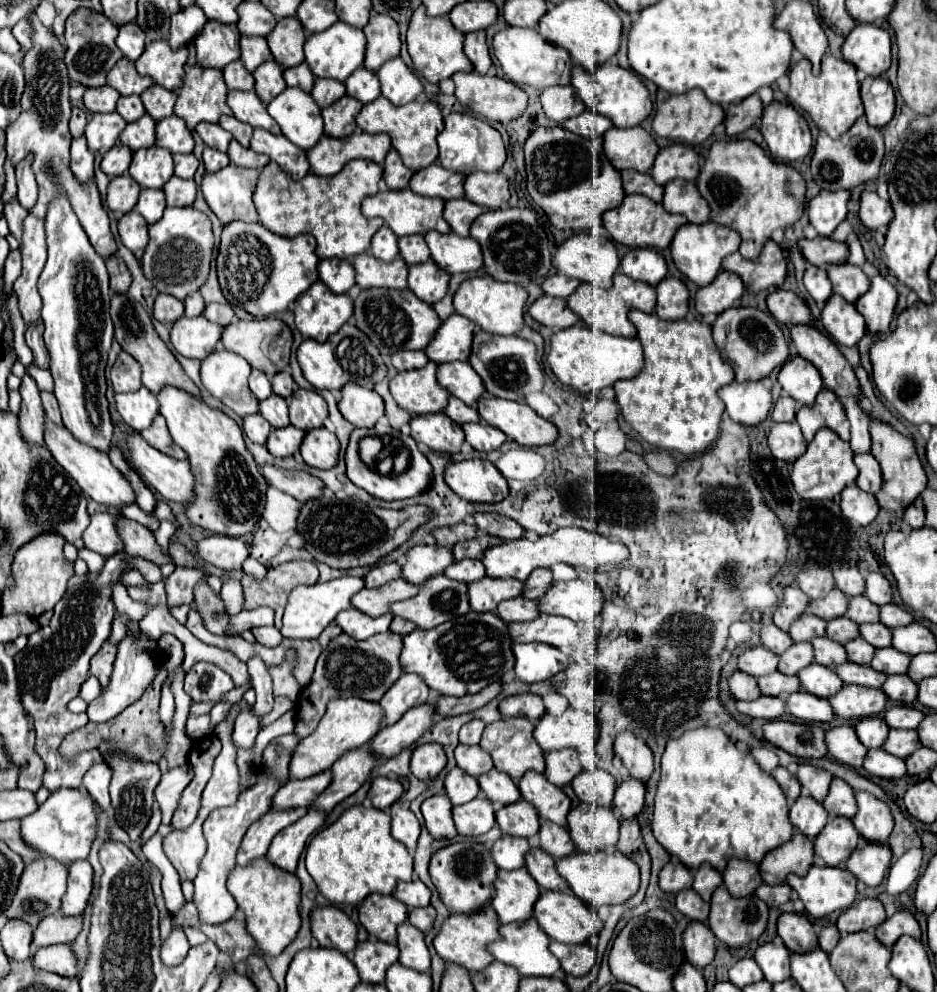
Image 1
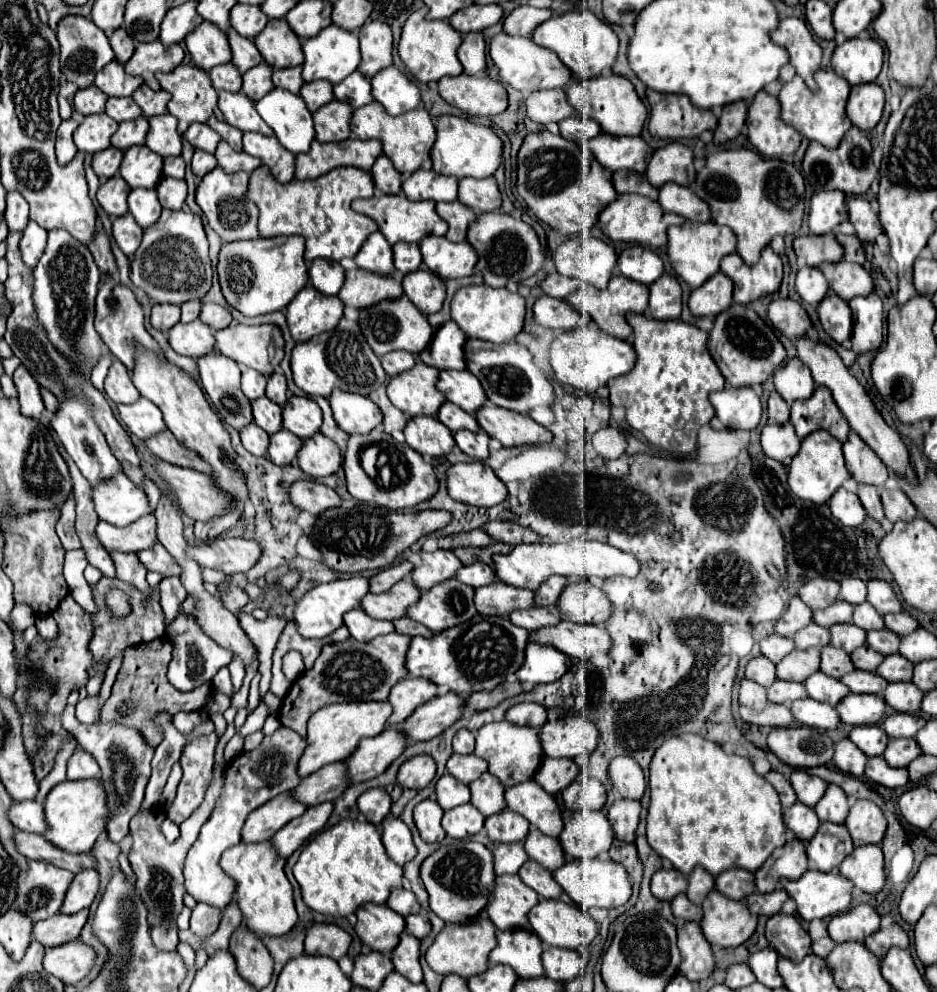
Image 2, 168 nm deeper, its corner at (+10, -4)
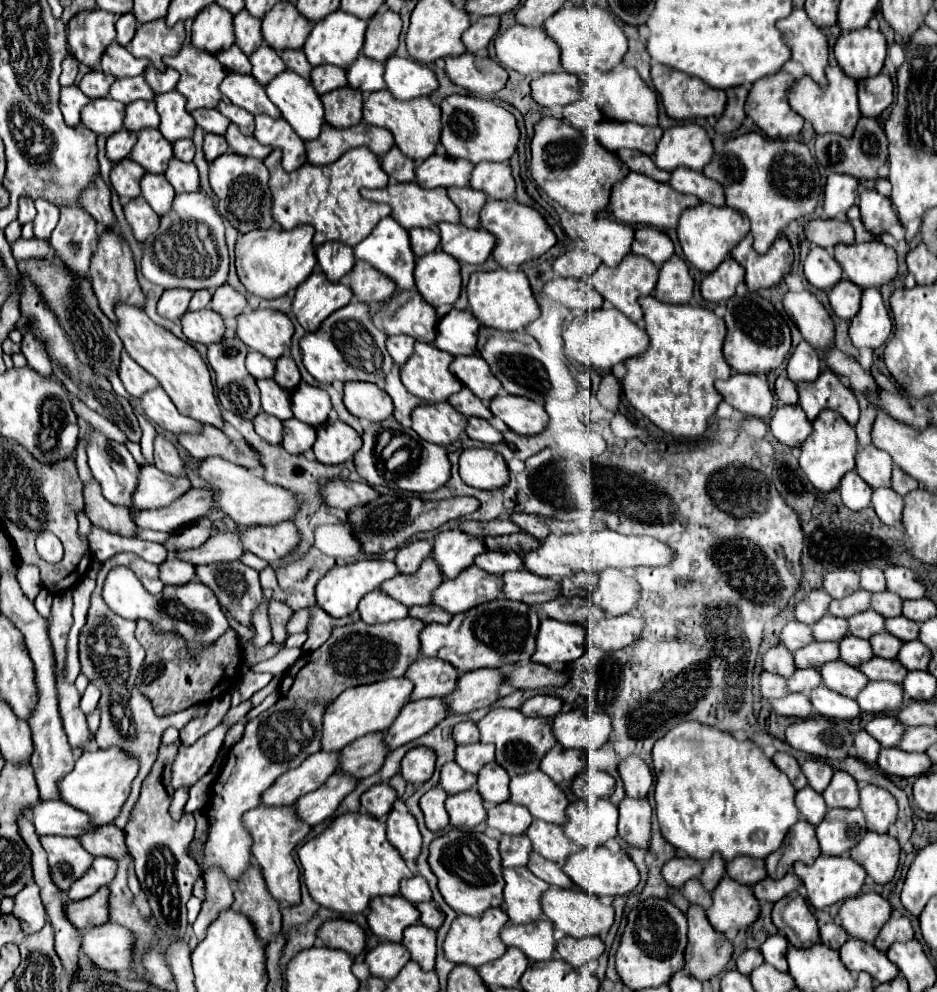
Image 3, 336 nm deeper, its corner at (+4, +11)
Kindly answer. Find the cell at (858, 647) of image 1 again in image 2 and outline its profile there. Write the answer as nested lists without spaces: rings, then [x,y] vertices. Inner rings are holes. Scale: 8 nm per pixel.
[[[858,647],[852,655],[852,661],[856,665],[856,669],[862,669],[862,671],[876,671],[878,669],[878,663],[882,663],[884,655],[878,655],[872,647]]]

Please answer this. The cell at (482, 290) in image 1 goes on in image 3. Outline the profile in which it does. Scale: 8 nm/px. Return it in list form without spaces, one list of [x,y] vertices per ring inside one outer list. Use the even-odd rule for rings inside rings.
[[[498,268],[494,272],[474,272],[466,286],[466,294],[468,294],[470,310],[480,320],[480,324],[496,330],[508,330],[508,332],[524,330],[526,324],[536,320],[540,314],[530,282],[522,270],[510,272],[510,270]]]

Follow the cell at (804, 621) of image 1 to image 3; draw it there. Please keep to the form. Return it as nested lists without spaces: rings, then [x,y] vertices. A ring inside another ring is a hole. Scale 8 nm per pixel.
[[[824,614],[816,624],[812,624],[812,636],[814,640],[834,640],[840,642],[844,634],[848,632],[848,622],[844,618],[836,618],[830,614]]]

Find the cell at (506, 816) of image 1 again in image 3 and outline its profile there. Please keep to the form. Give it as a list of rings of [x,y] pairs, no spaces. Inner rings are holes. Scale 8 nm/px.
[[[508,800],[488,808],[486,822],[490,828],[500,830],[502,834],[524,834],[528,824],[532,822],[532,814],[528,812],[528,808]]]

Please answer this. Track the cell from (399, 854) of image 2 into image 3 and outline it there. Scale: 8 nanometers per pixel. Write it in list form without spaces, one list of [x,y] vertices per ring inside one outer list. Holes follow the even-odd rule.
[[[392,810],[386,818],[386,832],[390,844],[402,854],[406,862],[414,862],[422,848],[422,834],[418,830],[418,824],[410,812],[400,814],[398,810]]]

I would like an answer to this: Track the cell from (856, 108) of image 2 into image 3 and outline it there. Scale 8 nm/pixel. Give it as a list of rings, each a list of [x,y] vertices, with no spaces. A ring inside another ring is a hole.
[[[880,72],[876,76],[858,80],[858,102],[862,116],[876,118],[880,116],[894,98],[894,86],[888,72]]]

